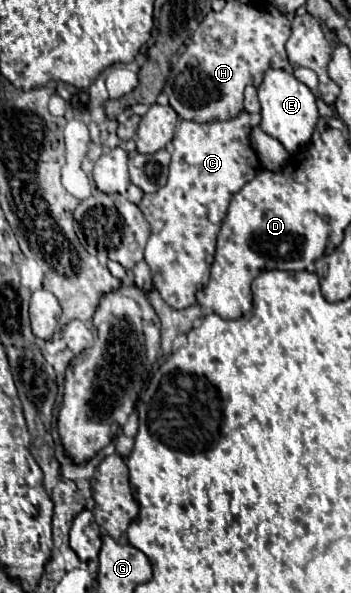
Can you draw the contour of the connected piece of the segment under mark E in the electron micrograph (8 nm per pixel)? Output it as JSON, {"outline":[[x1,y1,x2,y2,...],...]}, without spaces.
{"outline":[[267,69,263,83,259,85,259,101,261,101,261,115,263,115,261,129,269,137,281,141,289,153,299,151,299,147,305,147,311,141,311,135,319,119,317,99,305,83,295,79,291,71]]}

